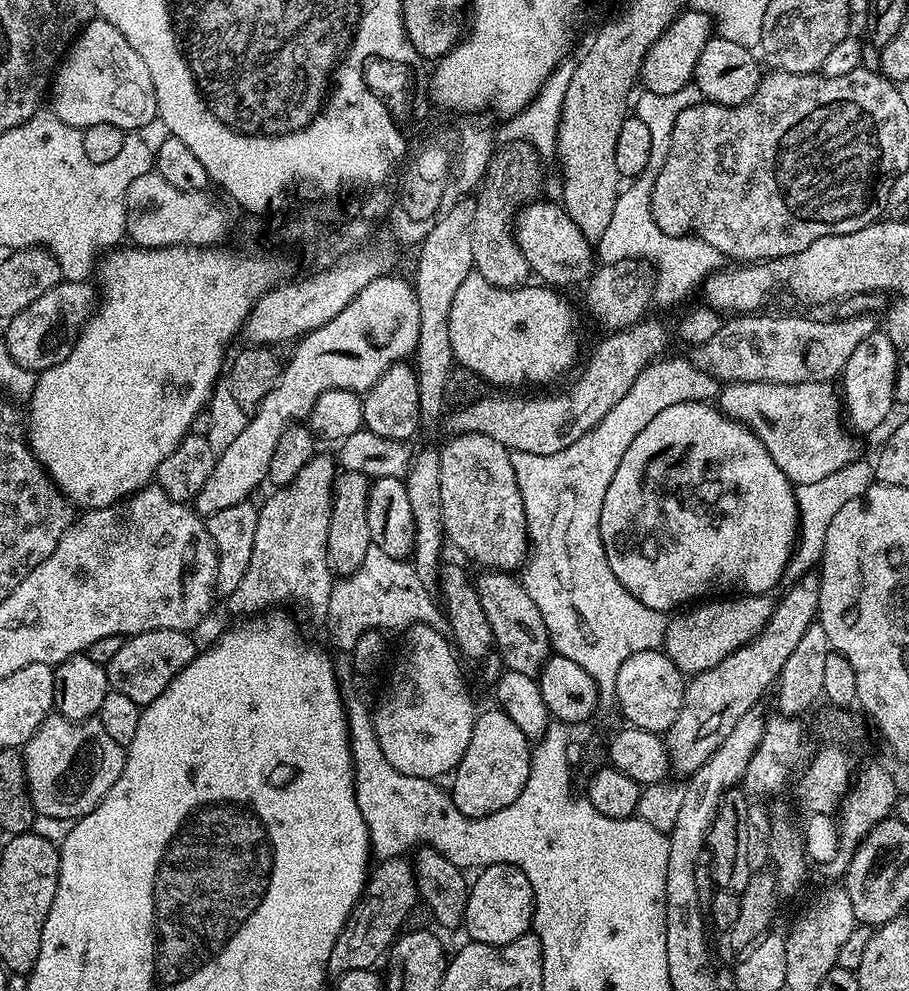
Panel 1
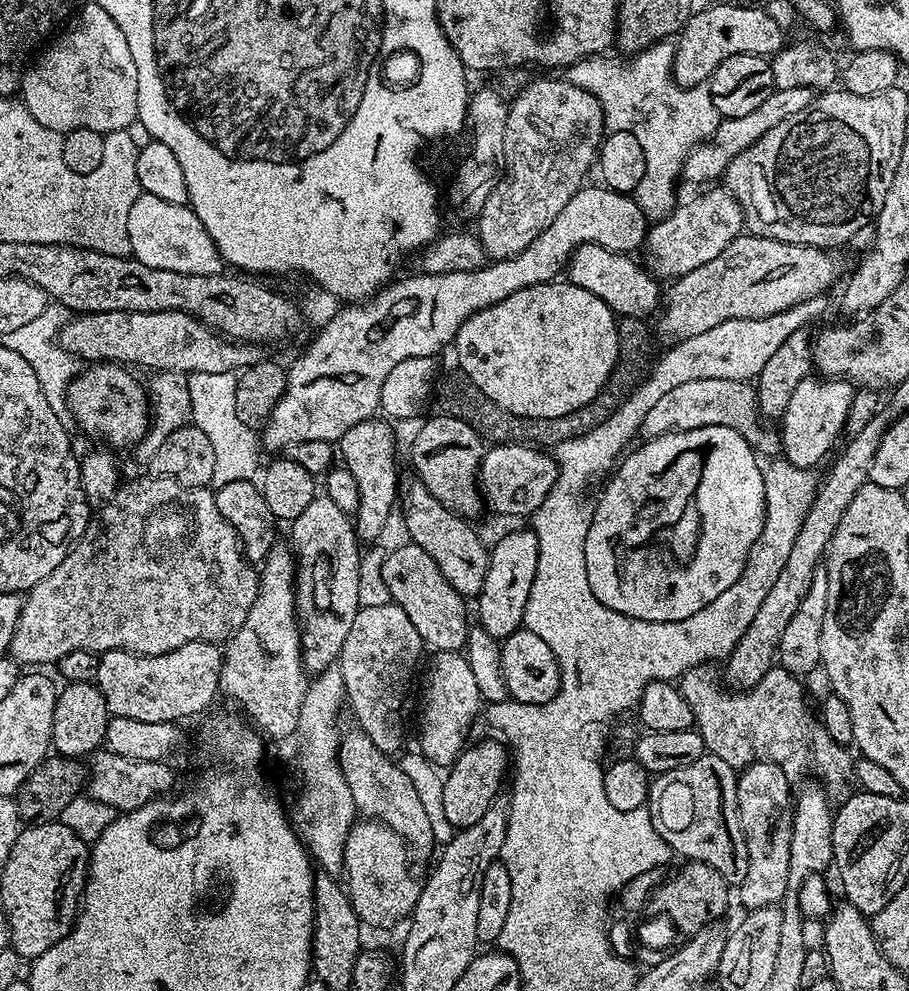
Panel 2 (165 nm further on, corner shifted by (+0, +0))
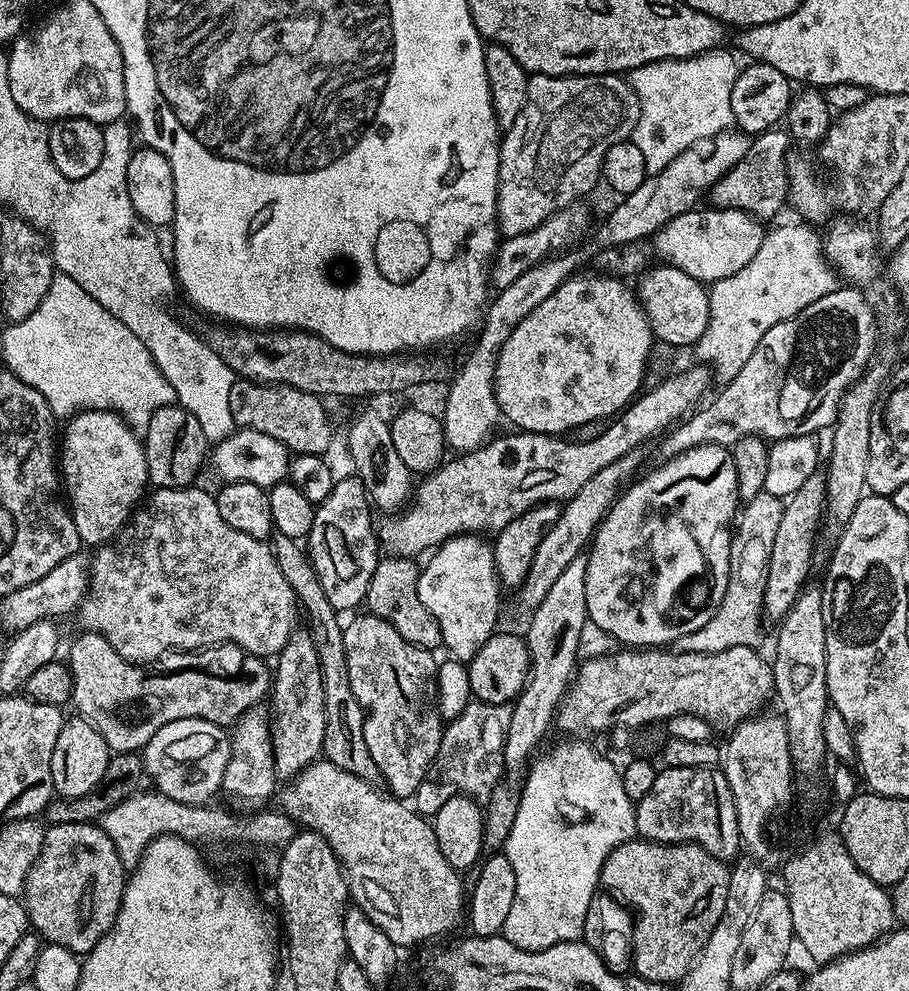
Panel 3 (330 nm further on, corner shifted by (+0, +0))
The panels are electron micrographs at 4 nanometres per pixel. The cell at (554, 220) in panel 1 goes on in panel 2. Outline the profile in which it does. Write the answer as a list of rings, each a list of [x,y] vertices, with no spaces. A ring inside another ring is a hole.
[[[583,244],[572,253],[566,265],[566,276],[571,283],[582,286],[582,290],[590,290],[590,294],[602,298],[602,302],[606,302],[606,306],[610,306],[617,317],[629,316],[644,320],[656,307],[656,311],[661,307],[662,288],[660,292],[656,285],[657,277],[645,265],[644,269],[632,259],[631,255],[611,252],[597,244]]]

